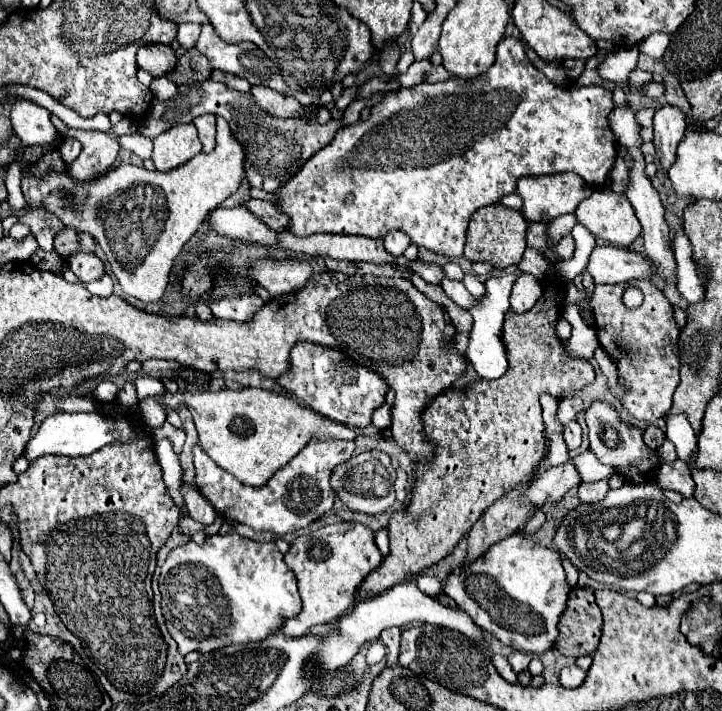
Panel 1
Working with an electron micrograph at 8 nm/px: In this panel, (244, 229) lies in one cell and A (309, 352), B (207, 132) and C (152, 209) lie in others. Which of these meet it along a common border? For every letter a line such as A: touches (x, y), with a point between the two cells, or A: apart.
A: apart
B: apart
C: touches (208, 213)

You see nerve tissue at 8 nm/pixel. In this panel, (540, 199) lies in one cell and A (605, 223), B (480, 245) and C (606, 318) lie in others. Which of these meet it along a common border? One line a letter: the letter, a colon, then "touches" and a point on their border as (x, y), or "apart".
A: touches (583, 199)
B: touches (523, 216)
C: apart

